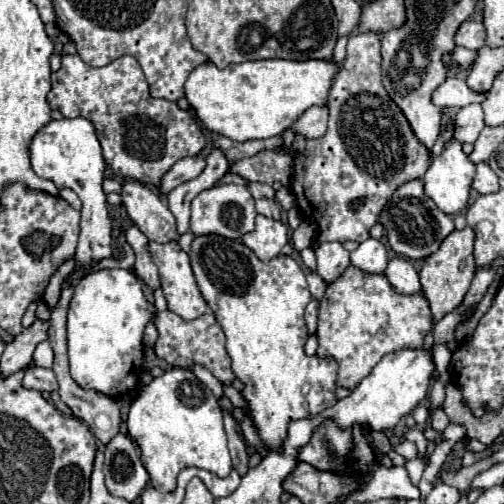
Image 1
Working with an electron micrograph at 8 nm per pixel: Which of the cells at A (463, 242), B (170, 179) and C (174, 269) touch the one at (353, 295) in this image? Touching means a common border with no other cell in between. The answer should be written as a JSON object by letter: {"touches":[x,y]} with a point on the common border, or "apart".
{"A":{"touches":[429,307]},"B":"apart","C":"apart"}

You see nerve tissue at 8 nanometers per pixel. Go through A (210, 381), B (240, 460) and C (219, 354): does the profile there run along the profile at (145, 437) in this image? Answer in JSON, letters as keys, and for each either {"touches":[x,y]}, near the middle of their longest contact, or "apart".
{"A":{"touches":[204,384]},"B":{"touches":[226,440]},"C":{"touches":[182,367]}}

